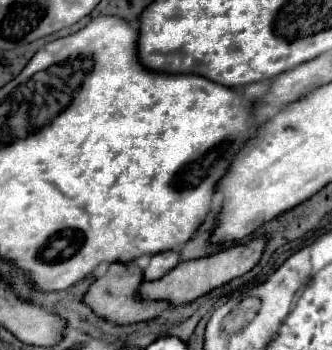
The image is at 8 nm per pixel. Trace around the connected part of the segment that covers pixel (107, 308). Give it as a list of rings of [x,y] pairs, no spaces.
[[[131,262],[131,264],[111,264],[105,272],[105,276],[97,278],[91,288],[87,290],[87,294],[83,296],[83,304],[87,304],[97,316],[105,318],[107,322],[119,324],[119,326],[127,326],[127,324],[135,324],[135,322],[145,322],[145,320],[153,320],[157,318],[165,308],[169,308],[167,302],[143,302],[139,300],[133,292],[137,290],[137,286],[143,280],[143,272],[141,268]]]

